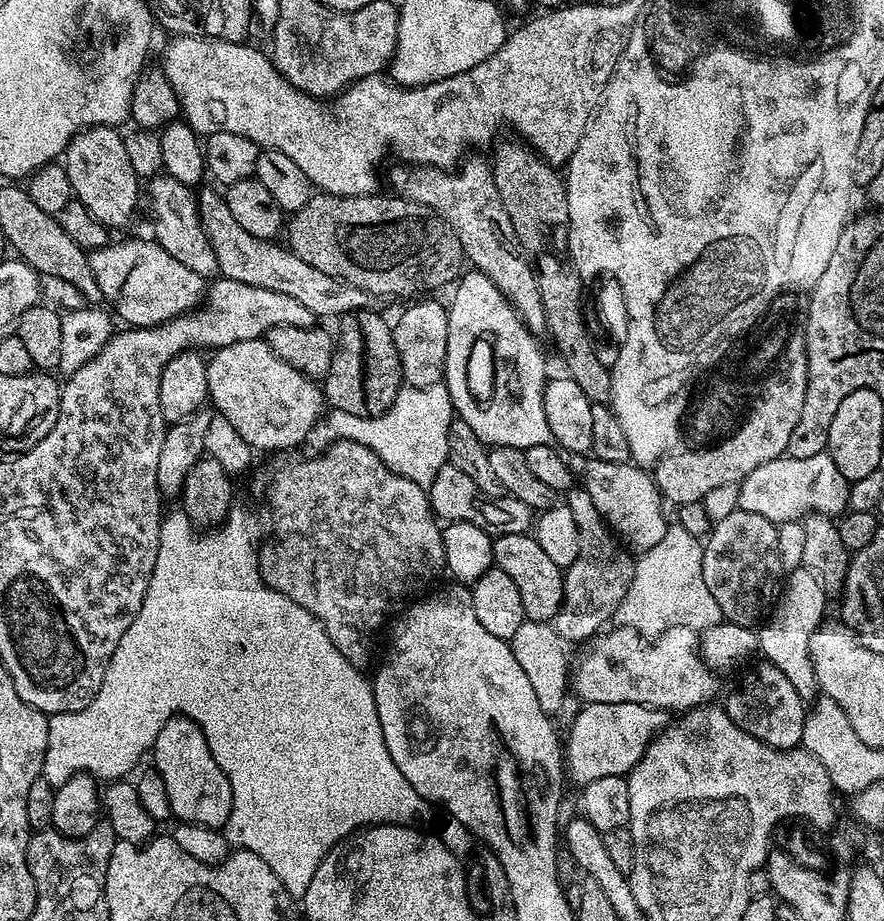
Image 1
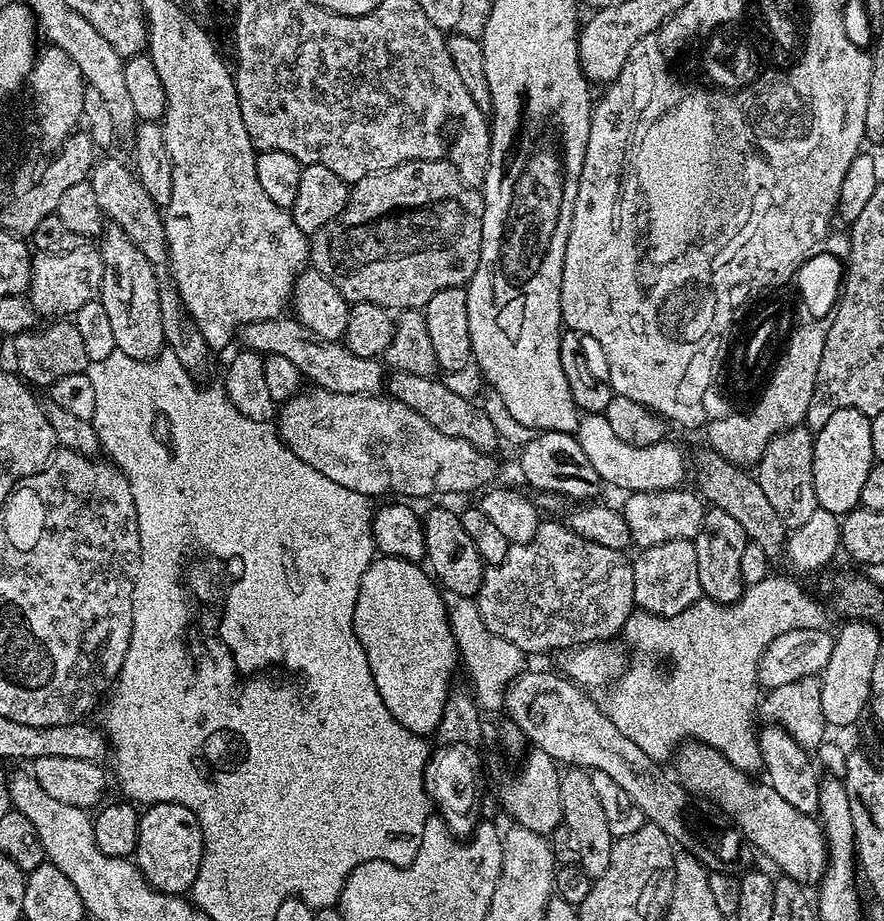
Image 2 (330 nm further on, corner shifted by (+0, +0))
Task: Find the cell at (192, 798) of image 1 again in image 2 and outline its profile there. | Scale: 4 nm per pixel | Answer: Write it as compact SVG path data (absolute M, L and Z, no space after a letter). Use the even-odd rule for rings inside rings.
M162 802L150 804L143 809L138 826L138 846L134 863L140 869L141 874L148 880L148 885L160 892L171 896L187 893L192 883L198 878L198 870L202 866L202 854L204 853L204 839L202 838L202 826L198 818L186 806L174 802Z

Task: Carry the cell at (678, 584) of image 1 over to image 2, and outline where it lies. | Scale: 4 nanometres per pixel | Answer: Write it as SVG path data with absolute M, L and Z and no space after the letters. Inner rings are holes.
M770 574L762 582L757 584L749 584L745 587L744 592L732 604L719 604L707 598L701 598L694 601L686 610L682 610L680 614L673 616L655 616L649 612L642 612L639 610L633 611L630 617L624 623L624 631L622 639L633 648L636 653L632 656L632 665L625 667L620 675L616 677L614 683L607 689L608 704L606 703L606 711L610 721L614 722L621 730L622 734L626 734L627 738L644 750L650 758L664 762L668 756L673 755L674 749L681 742L696 741L711 745L722 753L726 759L734 766L738 766L738 770L749 774L763 773L764 763L762 762L762 750L760 749L760 742L758 739L757 729L752 729L752 715L755 717L758 712L758 681L756 678L756 671L760 665L762 654L766 650L766 646L770 646L770 642L774 638L778 638L778 634L786 634L786 630L814 630L815 628L824 628L824 608L799 584L796 580L791 580L788 576L776 576L777 574ZM664 659L668 659L668 672L663 672L660 669L660 663Z

